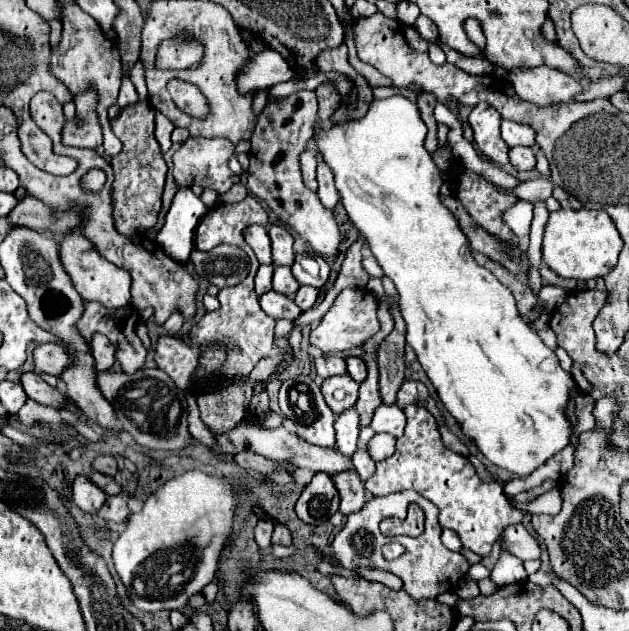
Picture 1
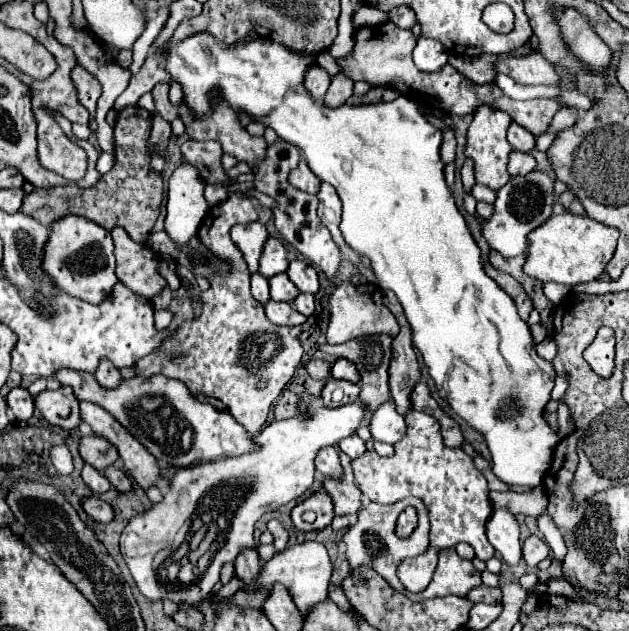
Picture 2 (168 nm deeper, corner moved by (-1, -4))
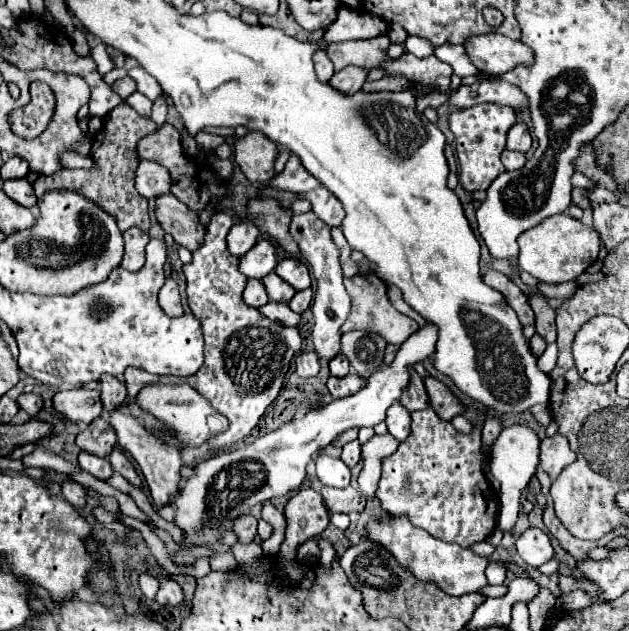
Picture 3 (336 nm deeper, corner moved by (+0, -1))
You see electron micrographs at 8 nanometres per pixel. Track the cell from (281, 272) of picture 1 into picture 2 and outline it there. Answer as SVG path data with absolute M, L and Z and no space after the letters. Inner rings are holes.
M280 273L280 275L274 275L268 279L270 281L270 299L272 301L286 301L286 303L292 303L296 297L298 297L298 289L296 285L288 279L286 273Z

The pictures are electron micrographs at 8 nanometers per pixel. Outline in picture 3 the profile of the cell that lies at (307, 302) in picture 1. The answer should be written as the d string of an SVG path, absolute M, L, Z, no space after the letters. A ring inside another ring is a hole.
M307 288L307 290L299 290L299 292L291 298L289 306L291 306L297 314L303 314L303 312L309 308L309 304L311 304L311 296L313 296L311 288Z

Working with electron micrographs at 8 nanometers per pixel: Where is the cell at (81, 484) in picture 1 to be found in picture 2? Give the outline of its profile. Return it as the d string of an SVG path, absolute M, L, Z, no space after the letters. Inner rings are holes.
M84 465L84 469L82 469L82 479L92 487L92 491L94 493L106 493L106 491L110 491L110 481L106 479L106 475L104 475L104 471L98 471L98 469L94 469L92 465Z

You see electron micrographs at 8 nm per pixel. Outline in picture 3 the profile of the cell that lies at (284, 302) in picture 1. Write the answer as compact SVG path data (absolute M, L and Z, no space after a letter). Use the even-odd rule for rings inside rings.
M267 302L265 306L259 308L269 320L273 322L281 322L285 326L297 326L301 322L301 316L297 312L293 312L287 304L283 302Z

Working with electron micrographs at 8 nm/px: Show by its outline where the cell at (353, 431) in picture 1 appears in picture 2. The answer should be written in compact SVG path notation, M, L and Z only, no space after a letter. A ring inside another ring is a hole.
M352 435L352 437L348 437L348 439L342 439L342 441L338 443L338 447L340 447L350 459L356 459L356 457L360 457L360 455L366 451L366 445L364 445L364 441L362 441L358 435Z

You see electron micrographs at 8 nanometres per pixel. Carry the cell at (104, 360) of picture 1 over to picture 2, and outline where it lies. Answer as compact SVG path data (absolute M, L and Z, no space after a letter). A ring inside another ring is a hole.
M108 359L100 363L100 367L96 369L94 377L96 377L96 381L98 381L102 387L106 387L106 389L116 389L116 387L120 385L120 381L122 381L120 371L118 371L116 367L112 367L112 363L108 363Z

